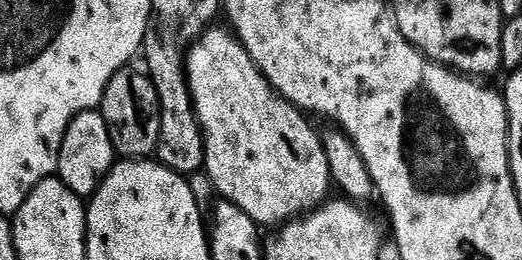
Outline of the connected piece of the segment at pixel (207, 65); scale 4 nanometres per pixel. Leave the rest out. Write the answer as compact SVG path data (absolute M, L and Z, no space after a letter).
M210 28L197 39L185 58L185 75L193 107L205 137L205 169L213 189L224 201L234 202L258 227L280 227L314 211L330 197L331 179L322 135L313 131L308 117L290 104L251 60L237 35Z

